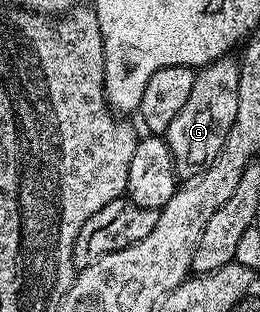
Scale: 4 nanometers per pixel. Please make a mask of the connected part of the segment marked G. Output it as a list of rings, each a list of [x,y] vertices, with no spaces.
[[[234,57],[214,59],[195,74],[192,94],[188,96],[184,109],[176,113],[172,125],[168,125],[164,136],[174,158],[174,170],[182,179],[191,179],[200,174],[214,160],[216,153],[220,153],[236,121],[239,81],[240,63]]]

